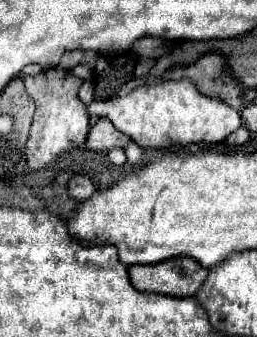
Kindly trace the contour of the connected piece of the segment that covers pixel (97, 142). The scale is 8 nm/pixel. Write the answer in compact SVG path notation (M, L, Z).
M99 119L95 127L91 127L87 137L87 149L93 151L111 151L111 149L125 149L131 137L125 137L125 133L117 131L115 125L109 119Z

